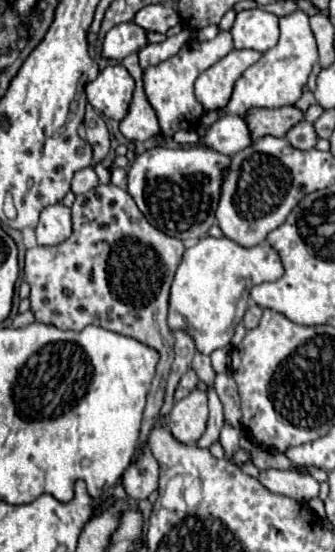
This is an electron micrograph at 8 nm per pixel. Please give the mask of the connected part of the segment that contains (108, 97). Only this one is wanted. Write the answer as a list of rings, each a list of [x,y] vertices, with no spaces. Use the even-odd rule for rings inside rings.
[[[108,65],[86,85],[88,103],[102,115],[122,121],[128,115],[136,83],[124,65]]]

